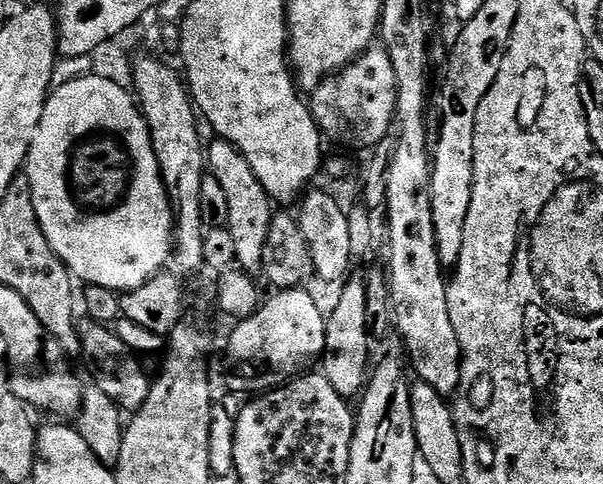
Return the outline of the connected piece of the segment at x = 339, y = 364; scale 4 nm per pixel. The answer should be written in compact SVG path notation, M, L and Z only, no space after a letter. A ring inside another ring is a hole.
M360 274L351 275L341 287L341 294L331 312L327 317L327 345L322 356L324 367L322 367L325 376L330 379L334 390L343 398L350 400L352 396L356 397L365 387L370 366L370 348L372 348L371 339L368 336L367 324L367 279ZM354 284L360 286L360 292L354 290Z

